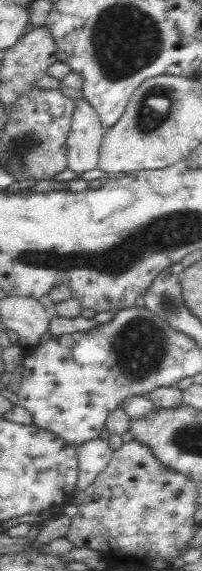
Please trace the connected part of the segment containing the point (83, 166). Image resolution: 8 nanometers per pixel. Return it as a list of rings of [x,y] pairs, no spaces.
[[[83,96],[74,101],[75,109],[66,139],[67,167],[75,173],[83,173],[98,167],[104,127],[95,108]]]

